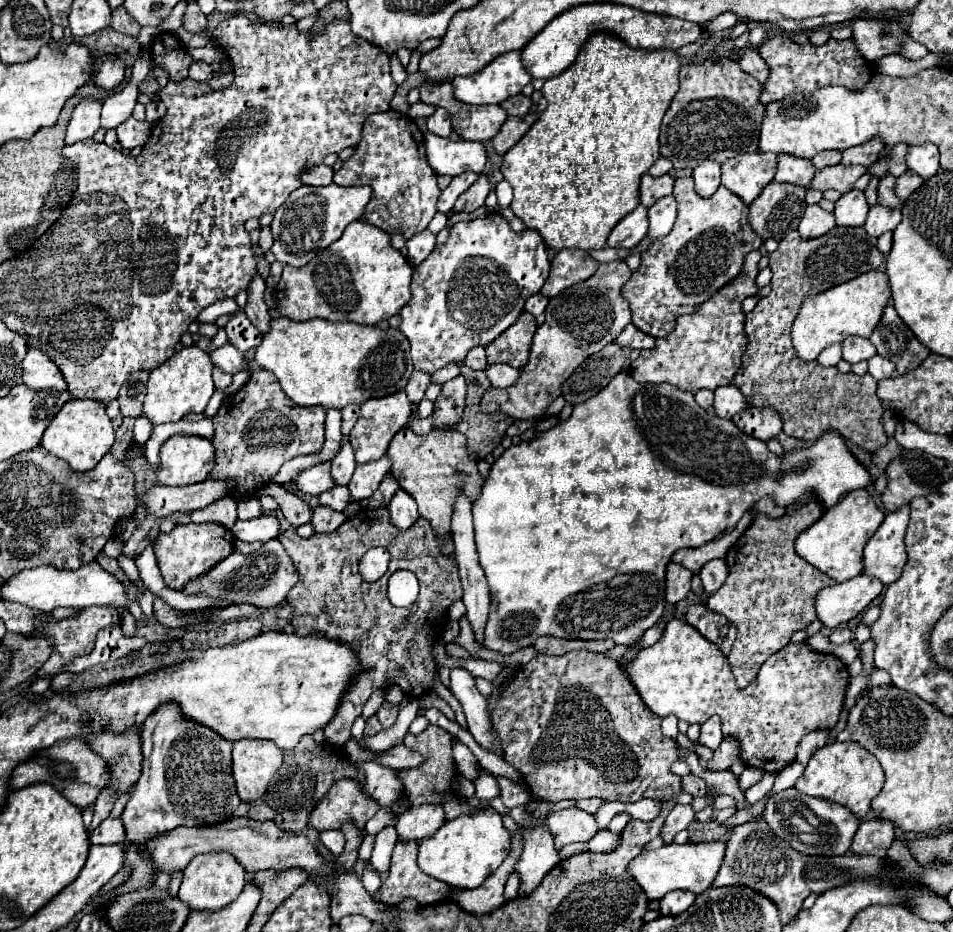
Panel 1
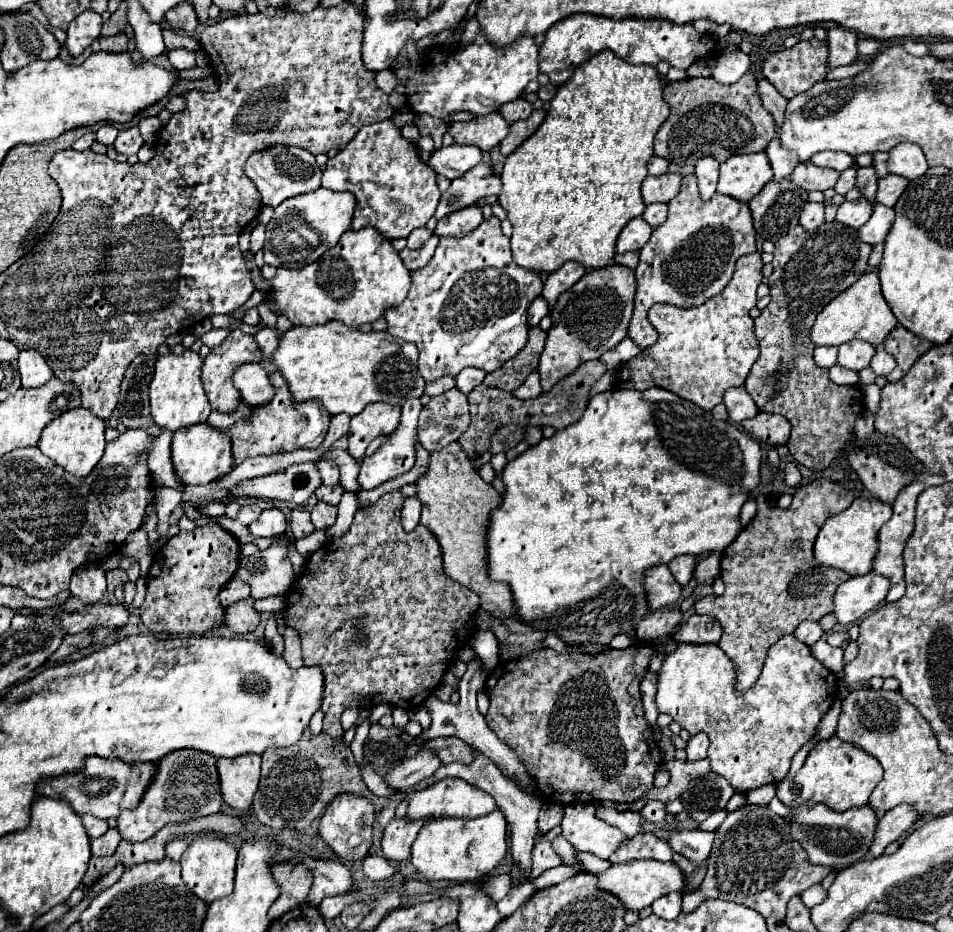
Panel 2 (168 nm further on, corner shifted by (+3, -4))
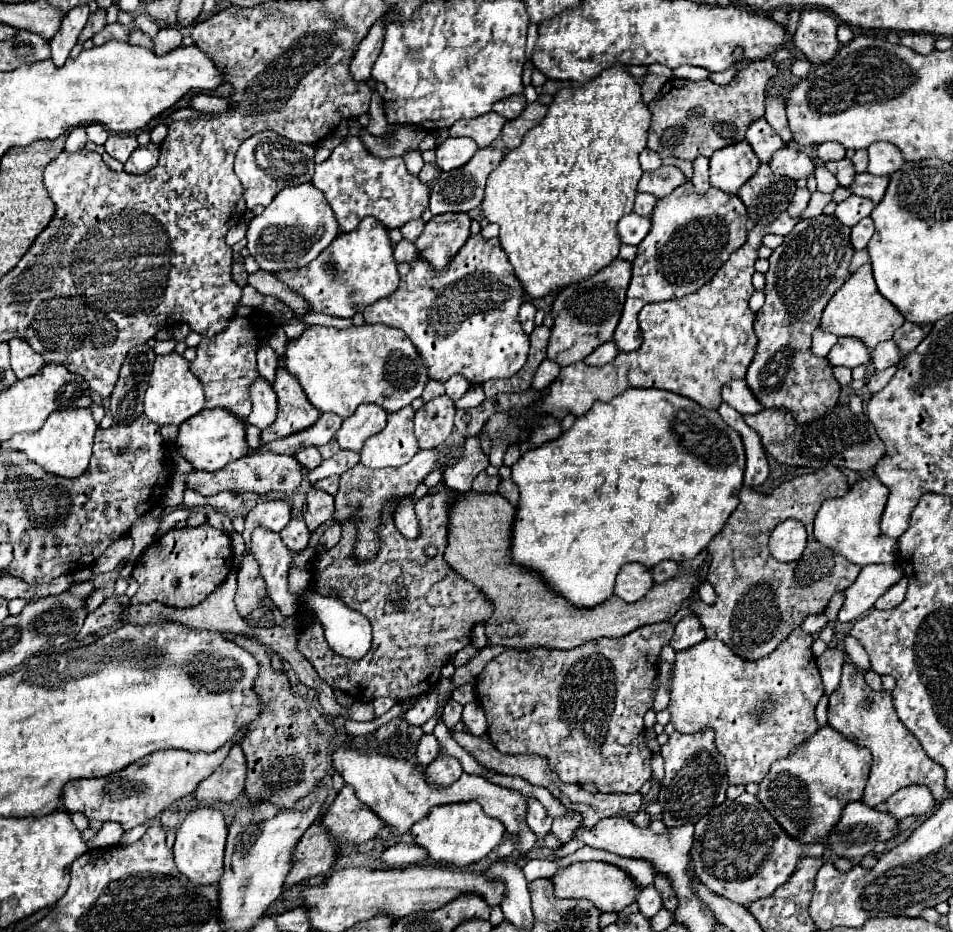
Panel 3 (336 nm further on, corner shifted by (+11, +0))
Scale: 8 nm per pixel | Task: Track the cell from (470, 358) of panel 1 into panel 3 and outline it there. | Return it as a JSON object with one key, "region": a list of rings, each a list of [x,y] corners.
{"region":[[[454,374],[450,376],[450,380],[446,380],[446,396],[450,396],[454,402],[460,400],[468,388],[470,388],[470,382],[462,374]]]}

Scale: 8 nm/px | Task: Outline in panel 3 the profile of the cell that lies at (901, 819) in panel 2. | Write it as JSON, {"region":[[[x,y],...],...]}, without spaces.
{"region":[[[906,786],[904,790],[898,790],[890,800],[886,802],[888,814],[896,820],[902,820],[906,816],[924,816],[934,806],[936,800],[932,798],[930,790],[926,786]]]}

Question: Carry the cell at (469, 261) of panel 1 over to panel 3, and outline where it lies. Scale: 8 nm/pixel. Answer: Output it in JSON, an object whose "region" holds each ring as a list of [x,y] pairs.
{"region":[[[482,234],[470,236],[458,250],[458,256],[454,256],[454,260],[442,272],[434,272],[426,260],[418,260],[414,264],[398,264],[398,272],[398,290],[370,304],[364,310],[364,320],[366,324],[384,324],[404,330],[422,356],[422,362],[426,364],[428,376],[432,380],[446,382],[452,374],[462,374],[470,380],[470,384],[482,384],[492,378],[510,378],[524,366],[530,348],[528,334],[522,332],[518,320],[518,308],[524,302],[524,288],[522,282],[514,276],[514,270],[510,268],[498,238],[486,240]]]}

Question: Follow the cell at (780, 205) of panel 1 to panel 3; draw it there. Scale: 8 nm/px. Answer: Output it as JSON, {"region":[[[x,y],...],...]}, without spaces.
{"region":[[[762,164],[758,172],[738,190],[738,198],[742,198],[748,218],[754,224],[766,226],[788,208],[794,192],[794,180],[776,176],[768,164]]]}

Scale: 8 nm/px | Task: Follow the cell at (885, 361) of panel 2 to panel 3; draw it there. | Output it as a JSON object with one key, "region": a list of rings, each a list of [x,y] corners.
{"region":[[[892,340],[878,344],[870,354],[872,354],[870,368],[874,372],[884,370],[884,368],[888,368],[888,366],[892,366],[892,364],[896,364],[900,360],[900,352],[898,352],[898,348],[896,348],[896,344]]]}

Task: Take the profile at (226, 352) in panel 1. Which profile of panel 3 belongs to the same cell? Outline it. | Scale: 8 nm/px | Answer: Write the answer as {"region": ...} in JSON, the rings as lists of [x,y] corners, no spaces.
{"region":[[[258,376],[250,384],[250,402],[252,402],[252,412],[246,418],[246,422],[258,426],[260,430],[270,426],[276,418],[276,394],[266,378]]]}

